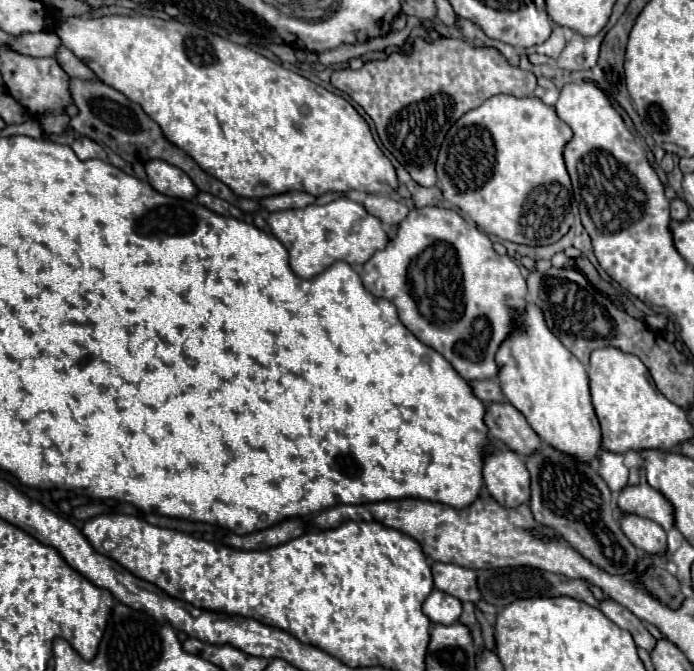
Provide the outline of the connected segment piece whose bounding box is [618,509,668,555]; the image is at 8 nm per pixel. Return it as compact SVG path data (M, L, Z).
M618 509L618 517L620 517L620 529L626 533L626 537L632 541L632 545L636 545L640 551L644 553L666 553L666 531L644 517L632 515L632 513L624 513Z

